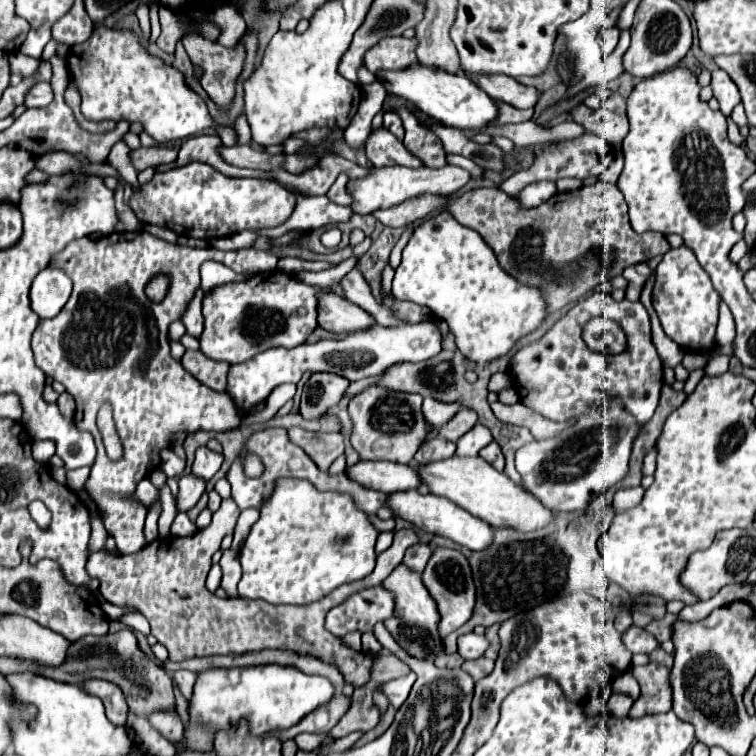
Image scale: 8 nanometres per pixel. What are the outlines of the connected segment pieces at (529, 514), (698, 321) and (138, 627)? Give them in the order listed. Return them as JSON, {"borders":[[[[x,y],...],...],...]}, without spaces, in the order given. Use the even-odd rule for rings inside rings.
{"borders":[[[[452,455],[442,461],[418,465],[416,469],[418,469],[418,475],[422,477],[422,485],[428,487],[430,493],[450,499],[458,507],[466,509],[468,513],[476,515],[478,519],[494,527],[514,527],[518,531],[534,531],[548,525],[554,517],[550,509],[546,509],[528,491],[512,483],[504,473],[490,467],[482,457]]],[[[686,245],[670,249],[656,267],[656,283],[652,287],[652,305],[660,319],[664,333],[678,343],[684,351],[710,353],[716,347],[716,323],[718,323],[718,293],[710,285],[710,277],[698,265],[694,253]]],[[[128,613],[118,619],[119,622],[129,626],[135,631],[140,631],[148,636],[151,632],[150,624],[147,619],[140,613]]]]}

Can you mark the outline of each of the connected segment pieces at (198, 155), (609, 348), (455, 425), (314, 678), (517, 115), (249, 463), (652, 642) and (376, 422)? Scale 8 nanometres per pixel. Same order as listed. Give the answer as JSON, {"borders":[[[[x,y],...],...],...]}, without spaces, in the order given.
{"borders":[[[[198,135],[198,137],[190,137],[182,143],[180,151],[178,151],[178,167],[198,159],[198,161],[204,161],[204,163],[210,163],[214,165],[218,171],[222,171],[224,175],[230,175],[230,177],[260,177],[260,179],[266,179],[268,173],[264,171],[256,171],[256,169],[240,169],[240,167],[232,167],[228,165],[220,155],[218,155],[218,147],[220,147],[220,139],[216,135]]],[[[605,317],[591,319],[582,329],[582,339],[592,351],[600,351],[606,355],[622,353],[628,349],[626,335],[614,321]]],[[[462,409],[438,431],[438,437],[448,441],[458,441],[466,431],[470,431],[476,425],[476,421],[478,415],[474,413],[474,409]]],[[[248,665],[234,669],[208,669],[198,675],[192,697],[188,701],[190,725],[184,729],[182,743],[176,745],[176,753],[182,749],[212,751],[218,731],[230,731],[238,721],[246,719],[248,733],[264,735],[272,729],[288,729],[296,725],[304,715],[326,703],[334,695],[334,685],[320,675],[306,675],[296,667],[282,665]]],[[[498,101],[498,121],[500,123],[522,123],[530,121],[534,115],[534,109],[514,109],[512,105]]],[[[250,455],[250,457],[246,457],[246,461],[244,461],[244,471],[246,471],[248,477],[258,477],[258,475],[262,475],[264,465],[262,465],[262,461],[260,461],[258,457]]],[[[636,625],[622,633],[622,641],[630,653],[652,653],[658,647],[658,641],[646,629]]],[[[370,385],[368,389],[350,399],[348,413],[354,423],[350,441],[362,459],[410,463],[432,431],[426,425],[426,419],[422,417],[422,397],[418,397],[416,393],[400,393]]]]}

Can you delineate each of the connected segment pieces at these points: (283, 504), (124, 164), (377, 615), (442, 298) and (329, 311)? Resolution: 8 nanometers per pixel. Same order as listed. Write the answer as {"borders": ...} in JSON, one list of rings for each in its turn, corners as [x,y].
{"borders":[[[[282,479],[276,483],[274,495],[260,507],[260,519],[252,525],[240,549],[242,579],[238,583],[238,595],[264,599],[272,605],[308,605],[318,601],[344,583],[364,579],[374,569],[376,537],[378,531],[370,525],[368,515],[360,511],[348,495],[320,493],[308,481]]],[[[118,141],[114,147],[112,147],[112,151],[110,151],[110,155],[108,155],[108,161],[110,161],[110,165],[112,167],[116,167],[120,173],[122,173],[122,177],[126,177],[126,181],[132,185],[132,187],[138,187],[138,171],[130,165],[130,161],[128,161],[128,153],[130,153],[130,147],[124,143],[124,141]]],[[[370,587],[354,593],[344,603],[332,607],[326,615],[324,627],[342,637],[350,631],[372,631],[378,621],[386,621],[394,613],[394,595],[384,587]]],[[[448,211],[416,227],[404,247],[402,263],[392,281],[392,293],[398,299],[430,307],[454,331],[464,357],[484,363],[506,355],[522,335],[534,331],[546,317],[542,291],[520,285],[504,273],[484,239],[460,225]]],[[[334,291],[318,293],[318,325],[330,333],[354,333],[374,323],[364,309],[352,305]]]]}

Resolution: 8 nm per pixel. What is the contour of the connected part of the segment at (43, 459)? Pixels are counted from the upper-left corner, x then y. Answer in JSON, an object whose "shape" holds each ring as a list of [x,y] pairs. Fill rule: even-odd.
{"shape":[[[34,441],[32,453],[38,463],[48,463],[50,457],[56,453],[56,445],[54,445],[54,441]]]}

